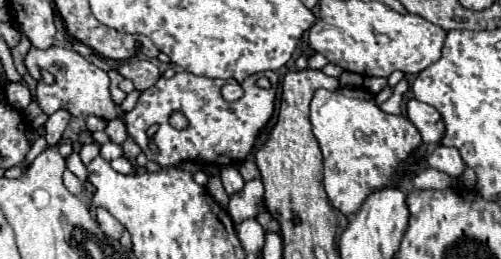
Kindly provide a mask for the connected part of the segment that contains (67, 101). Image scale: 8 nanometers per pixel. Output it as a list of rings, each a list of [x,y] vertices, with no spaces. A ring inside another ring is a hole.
[[[52,45],[50,49],[38,49],[38,47],[30,47],[24,65],[28,69],[28,73],[38,81],[38,105],[46,115],[52,115],[54,111],[70,111],[70,115],[74,117],[88,117],[88,115],[98,115],[104,119],[114,119],[120,113],[120,107],[112,103],[110,97],[110,79],[106,75],[106,71],[102,71],[100,67],[96,67],[94,63],[90,63],[86,57],[78,55],[72,49],[66,49],[62,45]],[[40,69],[50,71],[56,77],[56,83],[52,87],[44,85],[40,81]]]

